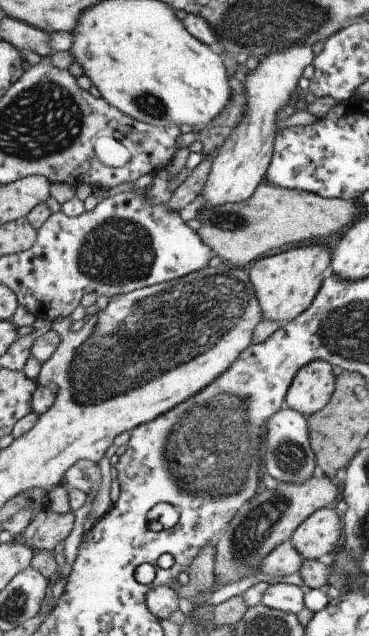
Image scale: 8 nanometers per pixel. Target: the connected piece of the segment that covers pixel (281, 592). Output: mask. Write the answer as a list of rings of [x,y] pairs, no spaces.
[[[277,582],[267,589],[261,605],[296,615],[305,609],[305,592],[304,587]]]

